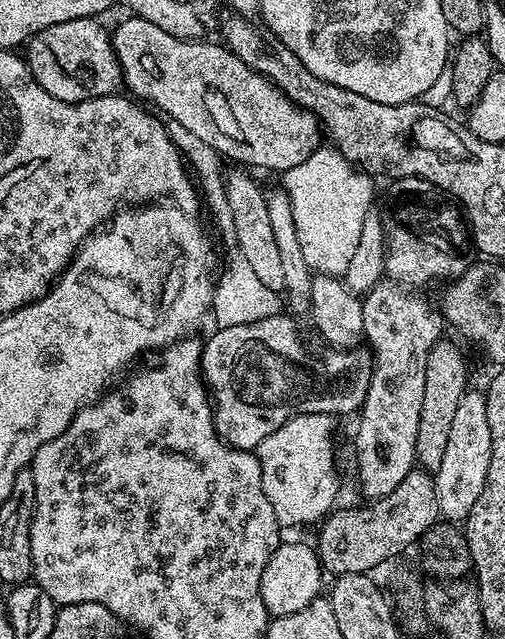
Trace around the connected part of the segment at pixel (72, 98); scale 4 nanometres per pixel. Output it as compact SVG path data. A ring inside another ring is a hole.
M84 16L71 18L71 22L55 22L55 26L47 26L47 30L39 30L27 41L23 59L29 65L29 74L55 98L68 104L87 102L95 98L103 98L120 93L123 88L119 58L113 49L113 38L110 29L101 25L100 19Z

